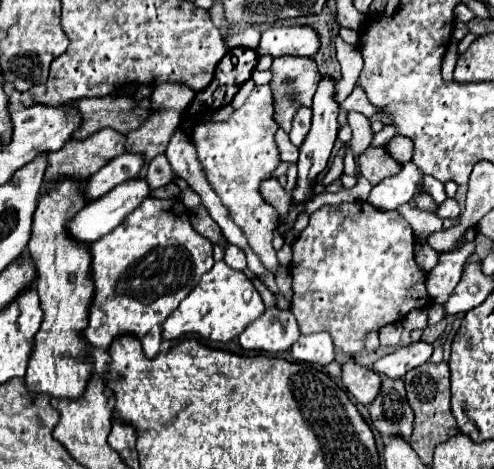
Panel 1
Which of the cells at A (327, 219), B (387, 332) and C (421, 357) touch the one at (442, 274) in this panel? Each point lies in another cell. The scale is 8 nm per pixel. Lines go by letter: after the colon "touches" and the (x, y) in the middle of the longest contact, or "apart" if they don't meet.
A: touches (425, 287)
B: apart
C: apart

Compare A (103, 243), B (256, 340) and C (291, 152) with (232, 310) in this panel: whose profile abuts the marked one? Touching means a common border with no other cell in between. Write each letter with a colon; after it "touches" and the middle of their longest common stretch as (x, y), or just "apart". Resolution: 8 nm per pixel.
A: touches (184, 298)
B: touches (252, 322)
C: apart

